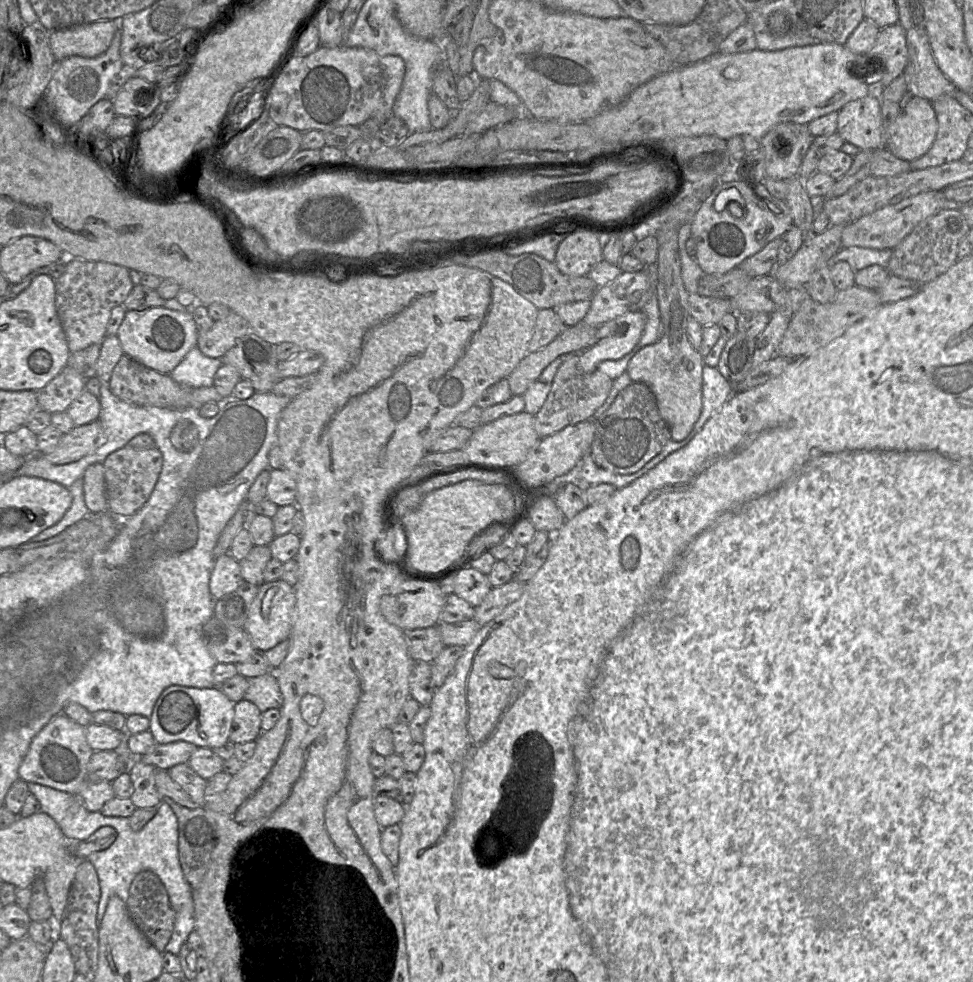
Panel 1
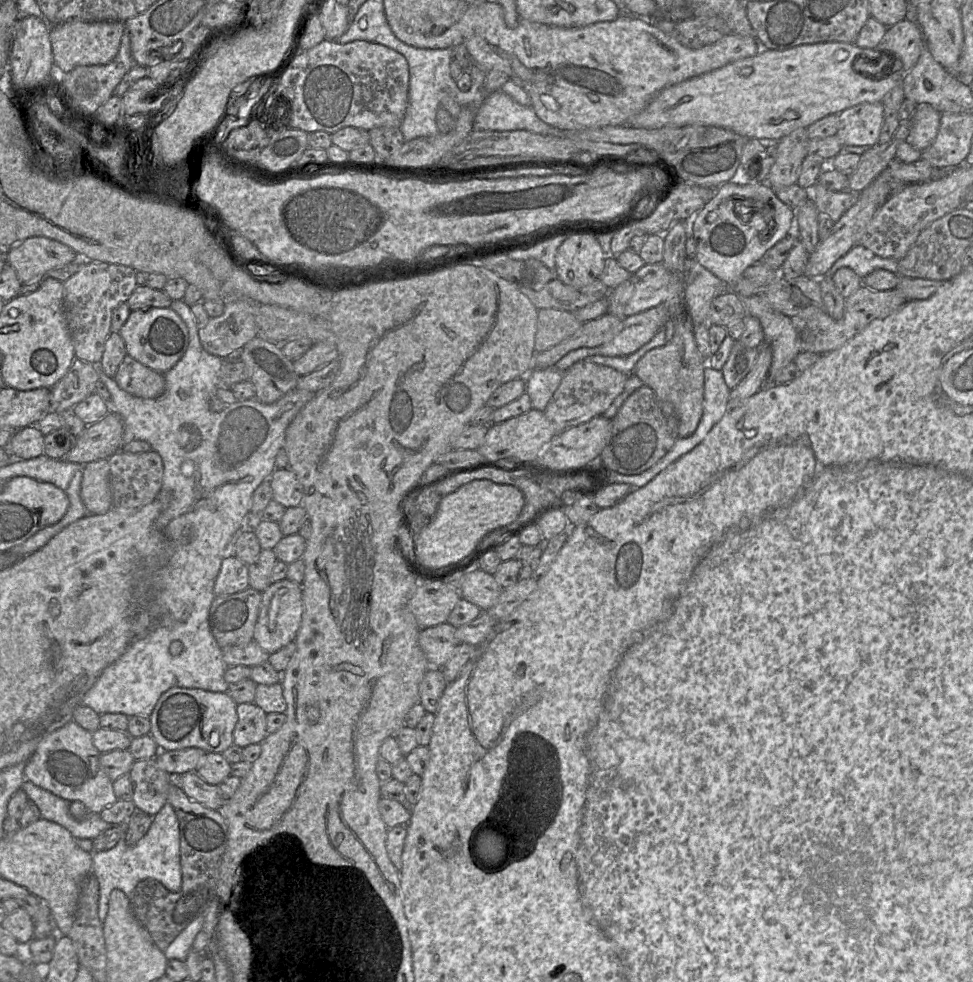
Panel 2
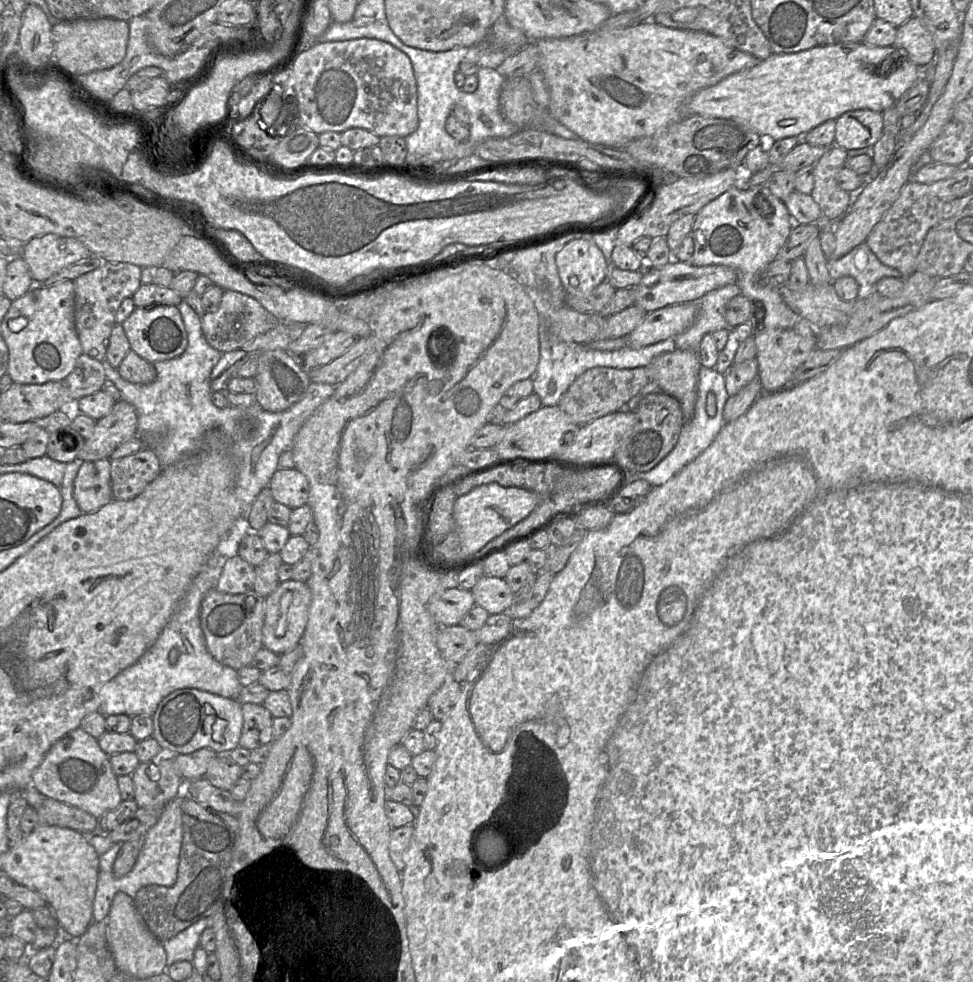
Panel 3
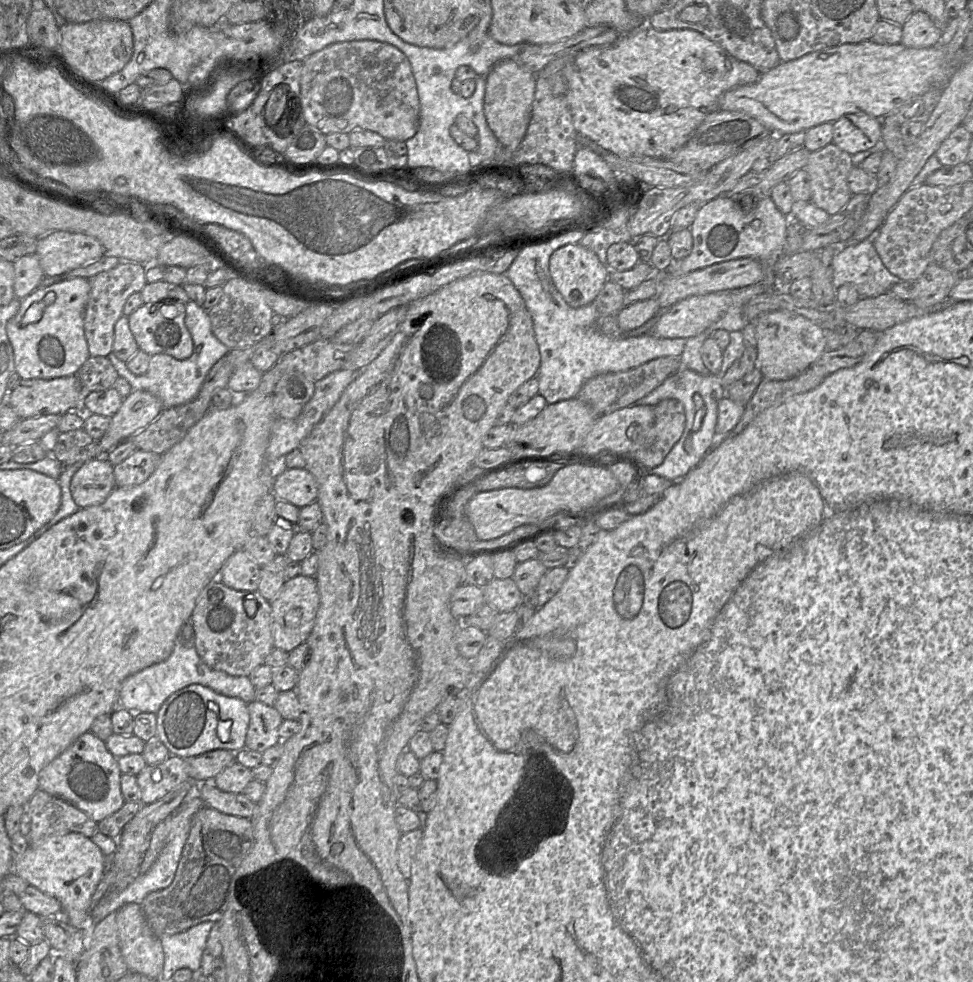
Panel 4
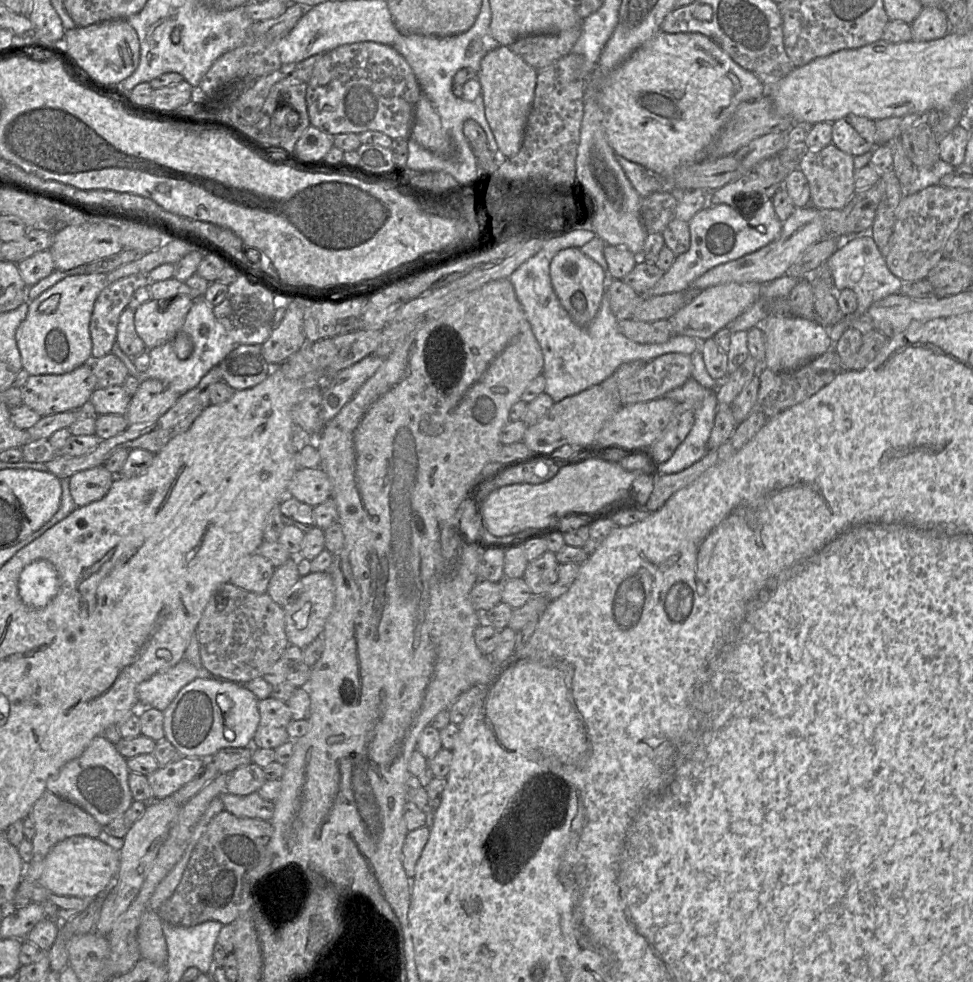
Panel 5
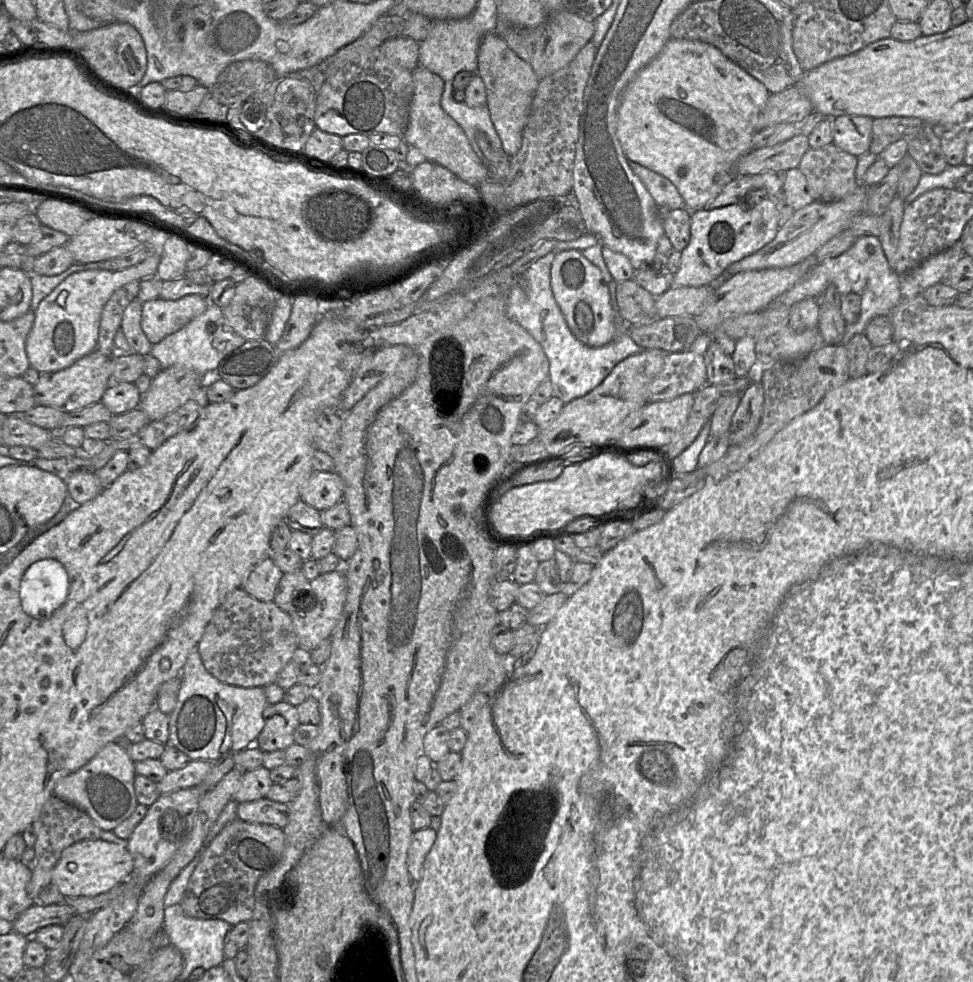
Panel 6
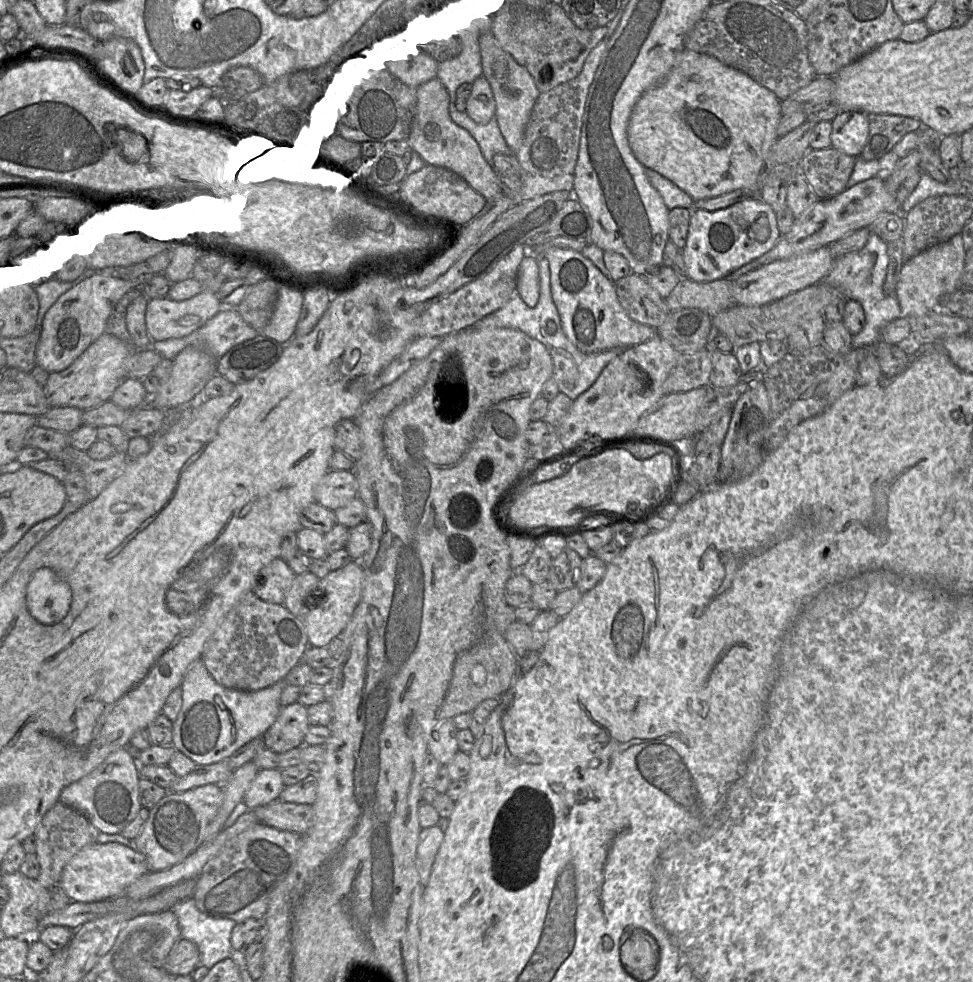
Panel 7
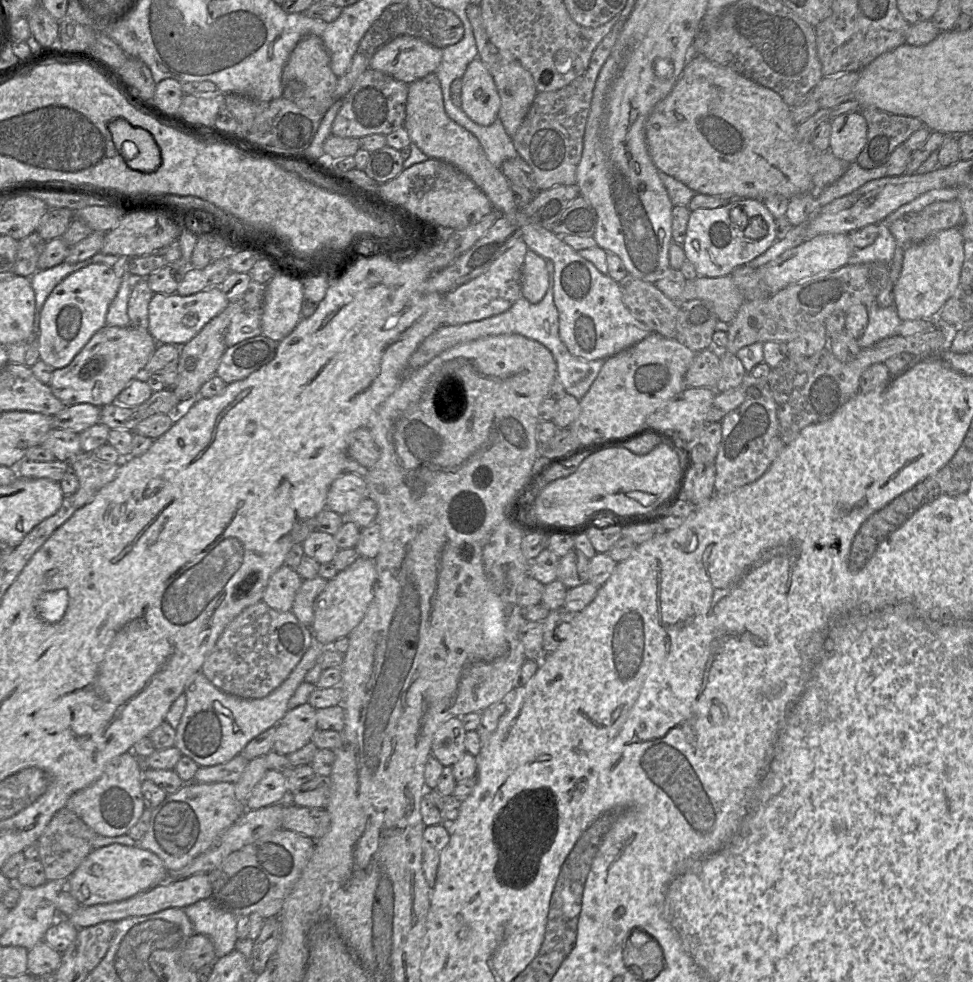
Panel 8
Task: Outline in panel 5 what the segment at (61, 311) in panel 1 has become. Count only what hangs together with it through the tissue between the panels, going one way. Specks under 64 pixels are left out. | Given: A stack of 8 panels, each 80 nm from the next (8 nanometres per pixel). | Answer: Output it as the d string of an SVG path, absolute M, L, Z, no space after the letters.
M137 273L121 278L106 286L97 297L91 320L92 358L111 353L116 342L120 316L134 292L150 284L148 274Z

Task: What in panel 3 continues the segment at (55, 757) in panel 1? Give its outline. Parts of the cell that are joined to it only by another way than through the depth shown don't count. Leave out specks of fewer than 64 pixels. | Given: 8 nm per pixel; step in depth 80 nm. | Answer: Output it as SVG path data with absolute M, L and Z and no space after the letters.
M80 727L53 744L34 770L31 784L46 797L78 807L98 820L123 801L109 755L100 748L97 739Z

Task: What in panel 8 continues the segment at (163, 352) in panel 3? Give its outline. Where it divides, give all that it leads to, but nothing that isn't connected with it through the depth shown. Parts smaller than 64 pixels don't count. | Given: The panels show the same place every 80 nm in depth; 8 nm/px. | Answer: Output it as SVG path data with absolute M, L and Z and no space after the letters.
M216 286L203 291L181 296L177 293L154 293L149 303L148 331L158 343L182 346L196 336L215 316L229 304L228 298Z

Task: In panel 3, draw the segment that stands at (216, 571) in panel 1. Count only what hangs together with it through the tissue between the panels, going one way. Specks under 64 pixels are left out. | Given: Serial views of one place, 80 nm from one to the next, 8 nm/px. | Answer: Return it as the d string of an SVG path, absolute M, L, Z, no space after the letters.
M235 555L222 562L216 589L231 594L244 593L253 590L254 580L254 567Z

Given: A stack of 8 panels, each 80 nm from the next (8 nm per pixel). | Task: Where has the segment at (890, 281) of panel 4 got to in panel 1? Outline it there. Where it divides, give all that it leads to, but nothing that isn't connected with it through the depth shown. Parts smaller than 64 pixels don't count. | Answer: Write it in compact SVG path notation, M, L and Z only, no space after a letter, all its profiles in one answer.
M858 246L842 248L829 261L829 268L839 261L847 262L854 272L871 265L887 268L891 253L890 249L877 250Z

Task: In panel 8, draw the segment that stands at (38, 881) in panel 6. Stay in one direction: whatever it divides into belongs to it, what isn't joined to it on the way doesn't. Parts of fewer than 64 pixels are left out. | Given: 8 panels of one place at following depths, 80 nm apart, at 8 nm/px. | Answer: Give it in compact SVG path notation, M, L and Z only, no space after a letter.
M67 807L56 812L38 839L39 860L47 881L66 880L93 850L96 836L98 835Z

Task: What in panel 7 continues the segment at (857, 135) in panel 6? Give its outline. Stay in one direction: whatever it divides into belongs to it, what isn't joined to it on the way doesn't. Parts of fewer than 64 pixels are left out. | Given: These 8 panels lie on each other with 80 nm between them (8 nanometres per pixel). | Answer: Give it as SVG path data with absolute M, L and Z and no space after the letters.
M840 112L831 121L831 147L852 157L859 157L869 134L867 114Z

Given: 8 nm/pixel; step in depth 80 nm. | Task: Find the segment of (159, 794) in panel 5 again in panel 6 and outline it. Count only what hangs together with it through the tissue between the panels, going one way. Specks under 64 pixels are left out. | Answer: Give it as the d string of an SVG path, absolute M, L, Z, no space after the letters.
M191 760L181 769L168 771L166 776L157 783L157 787L161 795L163 795L177 790L199 786L206 778L210 767L211 762Z

